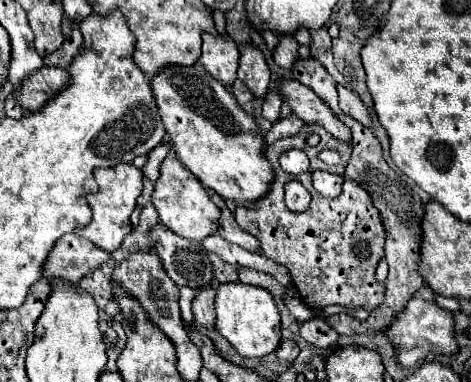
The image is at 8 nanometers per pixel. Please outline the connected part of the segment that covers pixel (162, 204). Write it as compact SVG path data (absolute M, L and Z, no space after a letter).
M170 150L166 160L160 166L160 178L154 184L154 194L152 194L152 204L160 214L160 220L178 236L188 238L188 240L202 240L218 230L218 218L220 218L220 208L210 200L208 192L204 186L190 174L188 168L178 160L176 152Z

